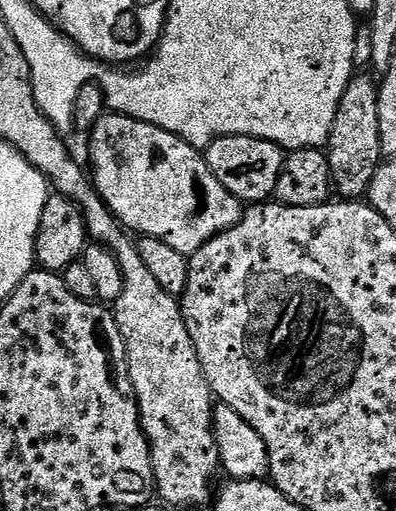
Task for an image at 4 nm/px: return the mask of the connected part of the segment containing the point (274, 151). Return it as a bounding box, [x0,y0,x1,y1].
[204,136,287,205]

